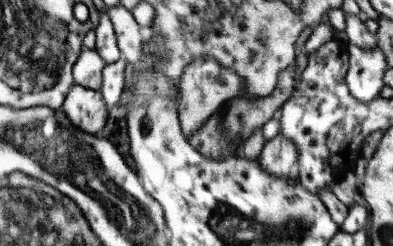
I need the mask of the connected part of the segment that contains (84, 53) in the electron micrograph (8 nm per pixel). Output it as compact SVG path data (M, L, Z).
M80 49L80 53L72 65L74 83L90 90L99 91L100 85L102 85L102 67L104 65L105 62L94 49Z

